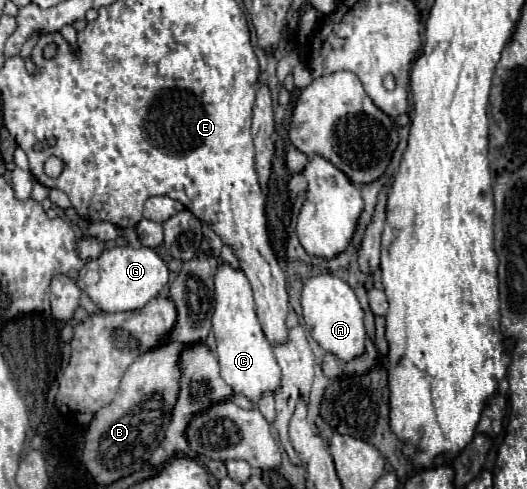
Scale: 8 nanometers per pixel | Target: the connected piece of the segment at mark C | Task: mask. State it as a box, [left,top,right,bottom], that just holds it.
[212,265,280,403]

